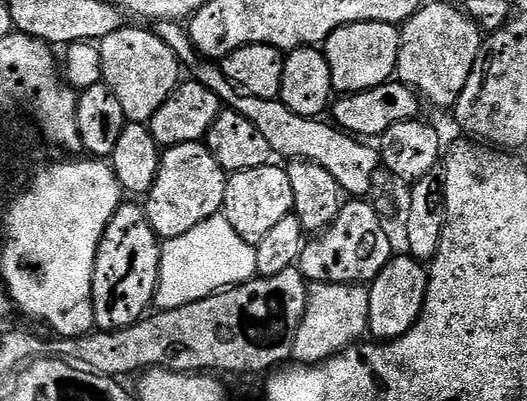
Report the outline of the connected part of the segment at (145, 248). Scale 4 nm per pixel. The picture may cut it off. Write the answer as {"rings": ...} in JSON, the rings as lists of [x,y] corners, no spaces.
{"rings":[[[121,203],[102,234],[92,275],[92,305],[99,331],[129,328],[144,319],[153,307],[160,277],[161,247],[162,241],[150,226],[147,211],[141,205],[139,208],[136,204]]]}

